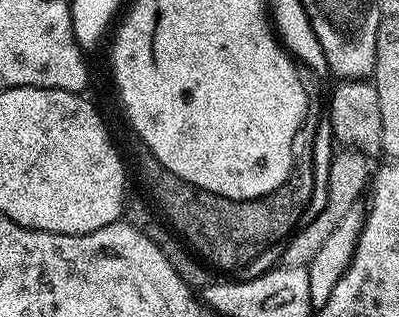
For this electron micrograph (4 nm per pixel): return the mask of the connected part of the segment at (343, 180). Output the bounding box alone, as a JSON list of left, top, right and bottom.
[282,149,370,268]

